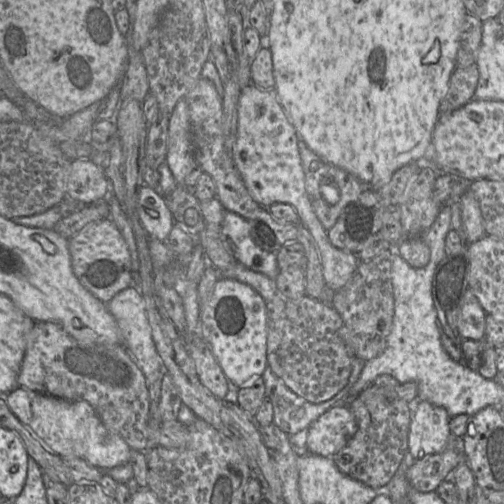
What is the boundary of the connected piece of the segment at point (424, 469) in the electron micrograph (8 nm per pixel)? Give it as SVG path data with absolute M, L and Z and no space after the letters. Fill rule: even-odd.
M451 433L440 452L416 460L407 469L406 477L415 490L423 493L432 492L462 460L464 460L462 436Z

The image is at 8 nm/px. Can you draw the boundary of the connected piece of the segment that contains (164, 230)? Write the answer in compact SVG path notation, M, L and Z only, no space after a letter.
M143 185L137 196L137 212L149 238L165 241L175 225L164 197L154 188Z

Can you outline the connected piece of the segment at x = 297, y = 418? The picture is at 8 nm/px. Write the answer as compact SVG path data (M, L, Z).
M356 357L347 385L333 398L322 403L314 404L291 391L285 383L278 378L268 365L261 375L266 398L273 406L273 422L288 435L297 434L307 430L309 426L324 412L342 400L358 380L366 361Z

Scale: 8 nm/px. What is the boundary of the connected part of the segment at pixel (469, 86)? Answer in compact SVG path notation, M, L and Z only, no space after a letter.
M476 63L466 67L455 67L448 90L439 106L439 115L448 114L473 99L478 84L479 72Z

